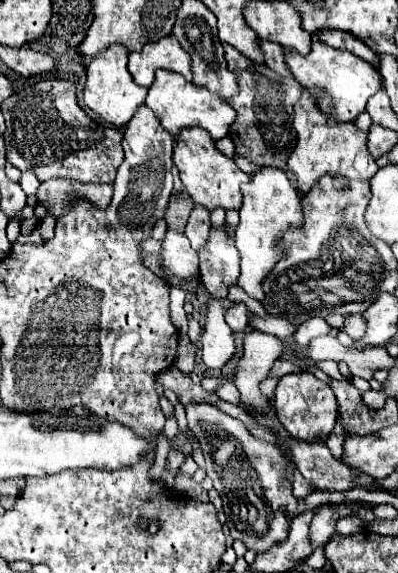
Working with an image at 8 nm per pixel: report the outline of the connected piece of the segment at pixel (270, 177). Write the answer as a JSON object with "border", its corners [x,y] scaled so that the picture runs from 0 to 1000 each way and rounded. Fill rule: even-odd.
{"border":[[[656,291],[626,323],[606,326],[611,337],[611,361],[606,361],[606,389],[590,400],[590,431],[606,442],[606,480],[595,487],[595,497],[651,529],[661,525],[661,490],[686,473],[691,459],[716,449],[706,442],[701,417],[731,393],[761,389],[761,368],[756,368],[756,347],[746,333],[736,330],[731,316],[706,295],[691,291]]]}

